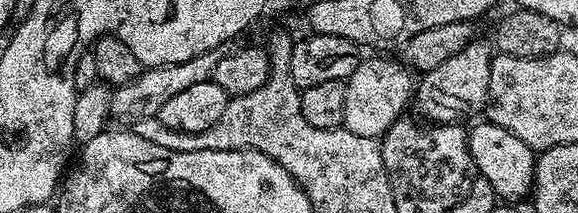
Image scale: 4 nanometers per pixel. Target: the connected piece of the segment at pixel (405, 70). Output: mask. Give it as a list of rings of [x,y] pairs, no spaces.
[[[387,58],[362,59],[356,72],[344,83],[345,94],[345,120],[342,127],[353,132],[357,136],[369,136],[370,138],[380,139],[387,133],[387,130],[396,122],[406,111],[404,110],[410,96],[412,99],[415,90],[415,80],[410,69],[400,61],[393,61]]]

